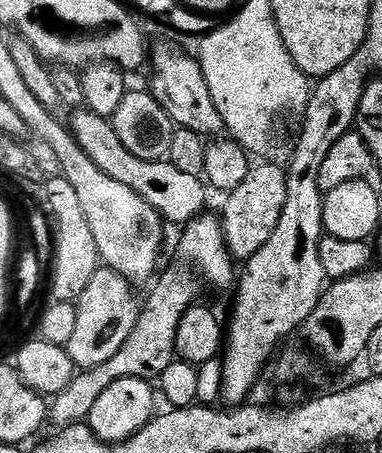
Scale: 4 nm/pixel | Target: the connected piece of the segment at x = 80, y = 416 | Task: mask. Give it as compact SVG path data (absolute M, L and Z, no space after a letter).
M177 265L164 273L165 270L156 278L149 298L144 298L137 326L135 331L131 331L131 335L127 335L127 343L123 343L123 347L119 347L119 351L111 355L107 363L78 372L70 385L52 398L52 424L53 421L57 427L82 424L91 415L91 407L95 407L99 395L103 395L103 391L107 391L111 383L119 383L121 379L128 377L138 377L144 381L157 379L163 371L167 371L167 367L171 367L177 352L175 335L179 331L179 319L187 315L191 306L198 304L197 292L201 285L197 282L196 275L185 265Z

